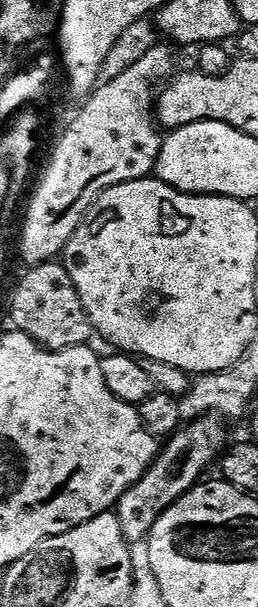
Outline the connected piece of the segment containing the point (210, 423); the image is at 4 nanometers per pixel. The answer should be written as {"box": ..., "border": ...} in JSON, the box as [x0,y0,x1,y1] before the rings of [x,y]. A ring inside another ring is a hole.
{"box":[117,416,227,543],"border":[[[206,416],[186,423],[166,439],[165,445],[155,457],[155,462],[147,469],[145,476],[133,484],[118,500],[117,513],[121,532],[128,543],[145,541],[151,537],[151,529],[164,510],[171,507],[182,494],[187,494],[204,477],[203,474],[224,453],[223,440],[227,436],[224,422],[217,416]]]}

